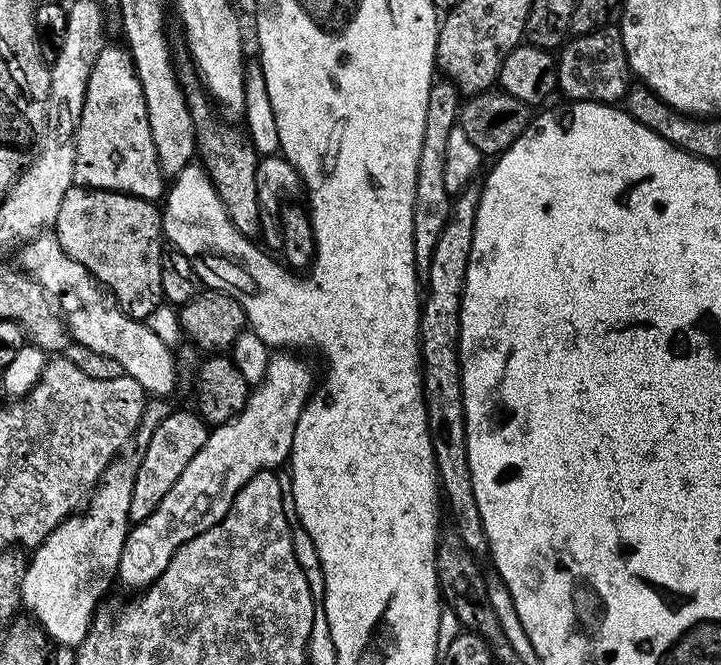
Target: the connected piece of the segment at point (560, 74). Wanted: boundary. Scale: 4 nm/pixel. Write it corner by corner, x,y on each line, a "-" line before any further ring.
605,26
566,39
556,56
556,87
559,95
568,96
564,98
572,102
592,100
615,105
623,101
630,87
630,69
619,27

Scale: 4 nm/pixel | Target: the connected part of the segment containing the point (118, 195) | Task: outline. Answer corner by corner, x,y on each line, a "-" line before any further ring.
73,186
66,190
62,206
58,206
58,218
54,234
66,254
74,258
94,279
111,292
120,309
130,318
145,321
156,307
165,303
162,294
162,262
160,257
166,251
164,221
162,212
153,201
125,192
111,192
105,188
82,188

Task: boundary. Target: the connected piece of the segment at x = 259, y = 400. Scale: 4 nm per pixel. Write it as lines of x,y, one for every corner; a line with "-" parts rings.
288,350
273,355
266,366
265,377
249,391
244,409
209,431
202,450
190,458
178,482
174,482
166,498
158,502
158,510
154,510
150,518
131,525
118,563
120,584
135,590
150,587
162,570
170,566
170,558
174,558
180,547
226,518
234,498
250,478
259,472
279,469
283,465
280,463
291,457
298,418
314,392
312,368
300,356
303,355

